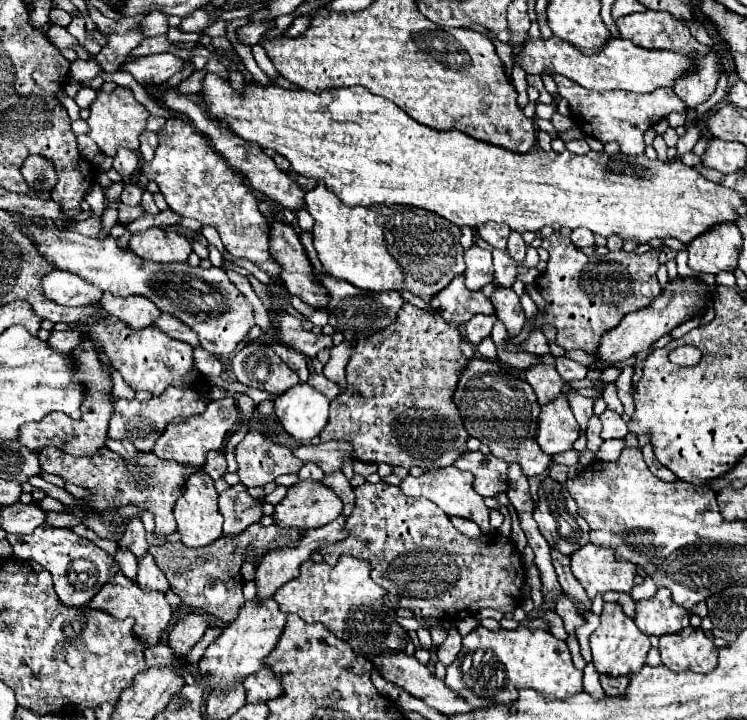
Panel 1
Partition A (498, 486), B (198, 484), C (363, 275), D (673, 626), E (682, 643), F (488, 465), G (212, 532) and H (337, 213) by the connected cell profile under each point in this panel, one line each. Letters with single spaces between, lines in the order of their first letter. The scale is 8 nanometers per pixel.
A F
B G
C H
D
E

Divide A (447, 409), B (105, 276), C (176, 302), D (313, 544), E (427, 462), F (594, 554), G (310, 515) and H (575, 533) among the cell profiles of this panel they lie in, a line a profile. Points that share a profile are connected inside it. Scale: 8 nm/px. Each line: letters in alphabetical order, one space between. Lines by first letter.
A E
B C
D
F
G
H

